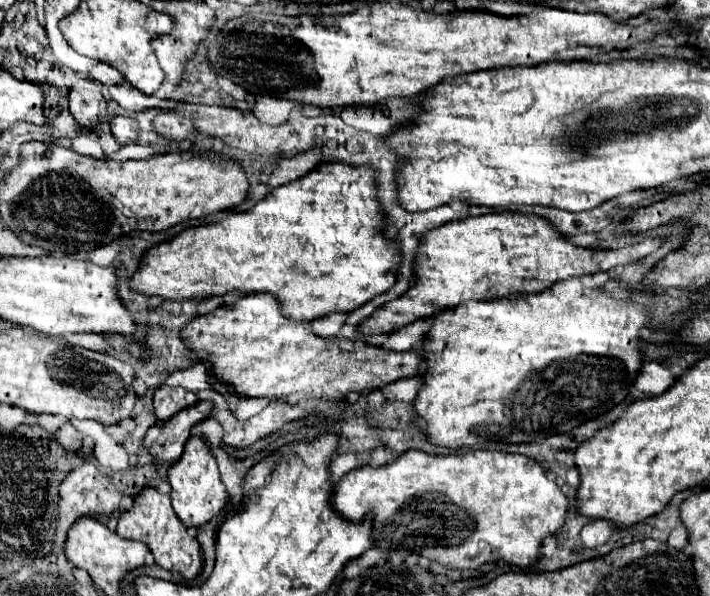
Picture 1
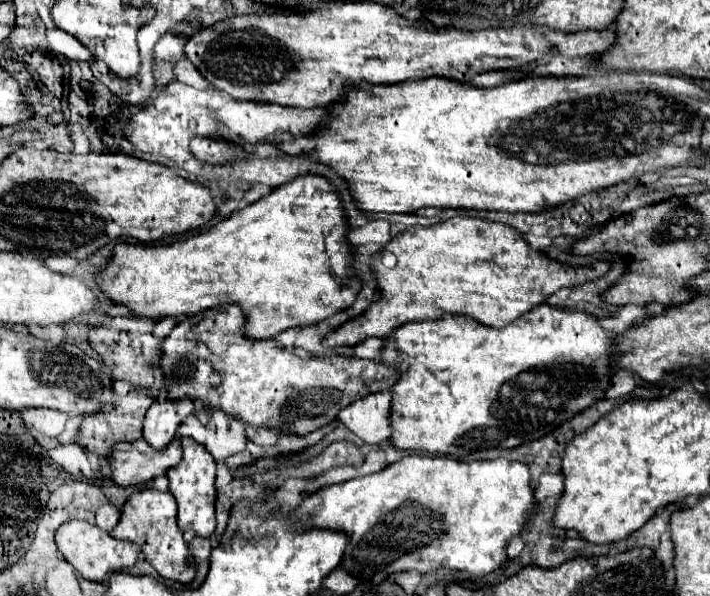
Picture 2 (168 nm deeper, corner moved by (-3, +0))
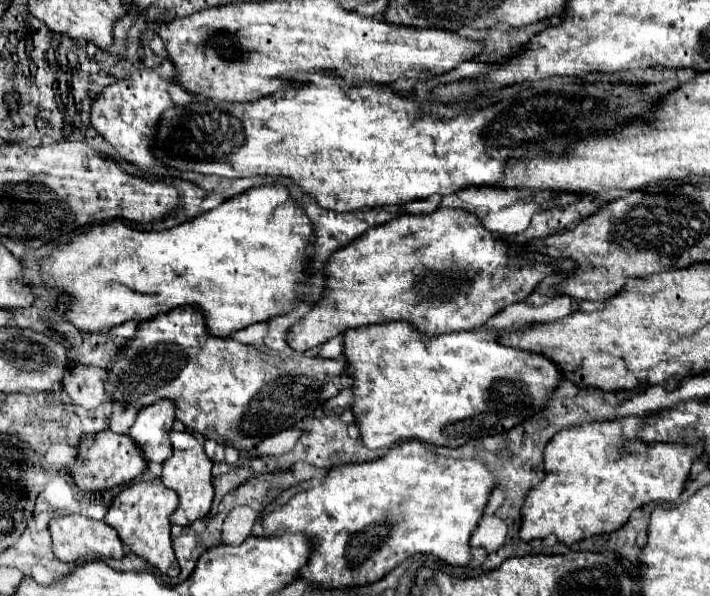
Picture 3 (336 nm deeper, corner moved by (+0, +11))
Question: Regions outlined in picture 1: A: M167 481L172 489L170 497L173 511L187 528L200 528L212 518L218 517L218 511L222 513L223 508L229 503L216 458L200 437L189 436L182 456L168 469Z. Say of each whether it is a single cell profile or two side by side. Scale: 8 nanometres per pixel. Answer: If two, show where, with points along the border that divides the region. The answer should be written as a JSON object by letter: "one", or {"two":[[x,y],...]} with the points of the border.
{"A":"one"}

